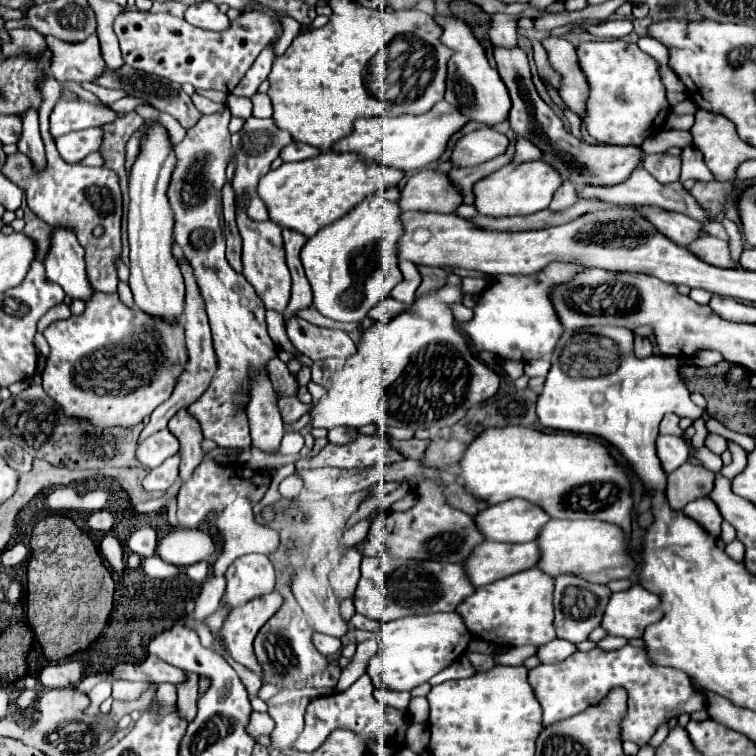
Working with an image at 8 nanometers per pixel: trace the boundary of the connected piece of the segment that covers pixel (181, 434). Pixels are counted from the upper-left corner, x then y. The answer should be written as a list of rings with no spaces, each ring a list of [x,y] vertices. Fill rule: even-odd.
[[[179,409],[171,421],[169,421],[169,431],[179,439],[181,443],[181,467],[179,467],[179,475],[185,481],[187,477],[191,477],[193,469],[203,461],[205,453],[201,449],[201,441],[203,441],[203,433],[199,427],[199,421],[189,413],[189,409]]]

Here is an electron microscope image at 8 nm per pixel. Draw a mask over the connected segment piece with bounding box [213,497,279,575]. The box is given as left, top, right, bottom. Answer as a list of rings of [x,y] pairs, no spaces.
[[[239,497],[235,499],[235,503],[231,503],[227,509],[223,509],[221,513],[217,513],[215,517],[215,523],[217,523],[217,529],[221,533],[221,539],[223,539],[223,549],[221,549],[221,555],[219,559],[215,561],[215,569],[213,573],[215,575],[223,575],[227,571],[227,567],[241,555],[247,555],[247,553],[265,553],[265,555],[271,555],[277,551],[279,547],[279,533],[275,529],[271,529],[269,525],[265,523],[257,523],[255,521],[255,513],[253,513],[253,503],[251,499],[247,497]]]

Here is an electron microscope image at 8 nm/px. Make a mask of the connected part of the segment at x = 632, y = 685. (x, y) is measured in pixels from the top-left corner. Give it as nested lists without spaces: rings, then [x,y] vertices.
[[[633,645],[615,651],[597,647],[587,653],[579,651],[575,657],[555,665],[539,665],[529,671],[529,683],[543,709],[545,727],[583,713],[587,707],[593,707],[607,697],[611,689],[623,687],[627,691],[627,713],[620,723],[621,741],[633,741],[637,745],[649,741],[663,721],[681,713],[705,709],[705,697],[691,687],[691,681],[683,671],[653,665],[645,651]]]

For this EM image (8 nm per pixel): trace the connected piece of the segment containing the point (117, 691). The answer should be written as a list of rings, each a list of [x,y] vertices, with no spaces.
[[[124,681],[124,685],[122,684],[121,687],[116,687],[114,685],[112,690],[112,697],[114,699],[121,699],[130,697],[130,701],[134,699],[138,699],[147,689],[149,683],[147,681]]]

